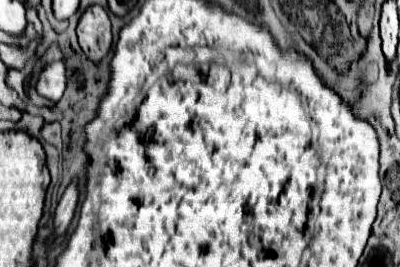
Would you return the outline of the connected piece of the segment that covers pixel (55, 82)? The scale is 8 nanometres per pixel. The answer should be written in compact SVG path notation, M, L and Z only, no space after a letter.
M61 62L45 64L37 78L35 90L43 98L47 98L51 102L59 102L59 98L65 90L65 66Z

